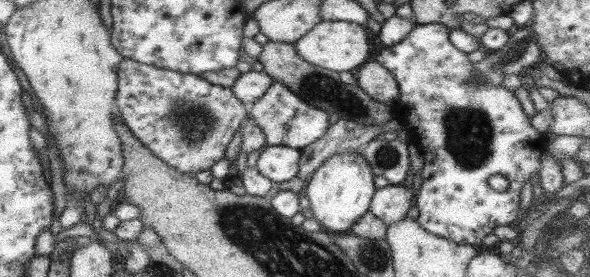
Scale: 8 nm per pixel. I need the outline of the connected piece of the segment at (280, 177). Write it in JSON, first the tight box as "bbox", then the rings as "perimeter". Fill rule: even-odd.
{"bbox":[257,146,301,183],"perimeter":[[[268,146],[258,159],[257,169],[272,182],[282,183],[297,177],[301,151],[285,146]]]}

